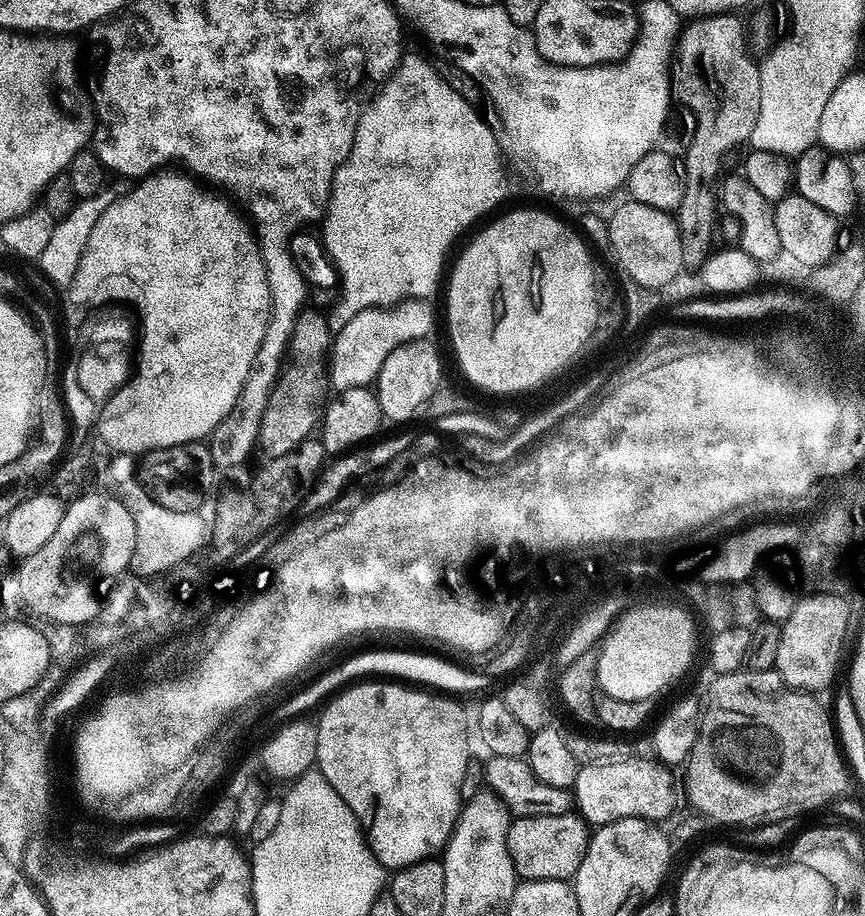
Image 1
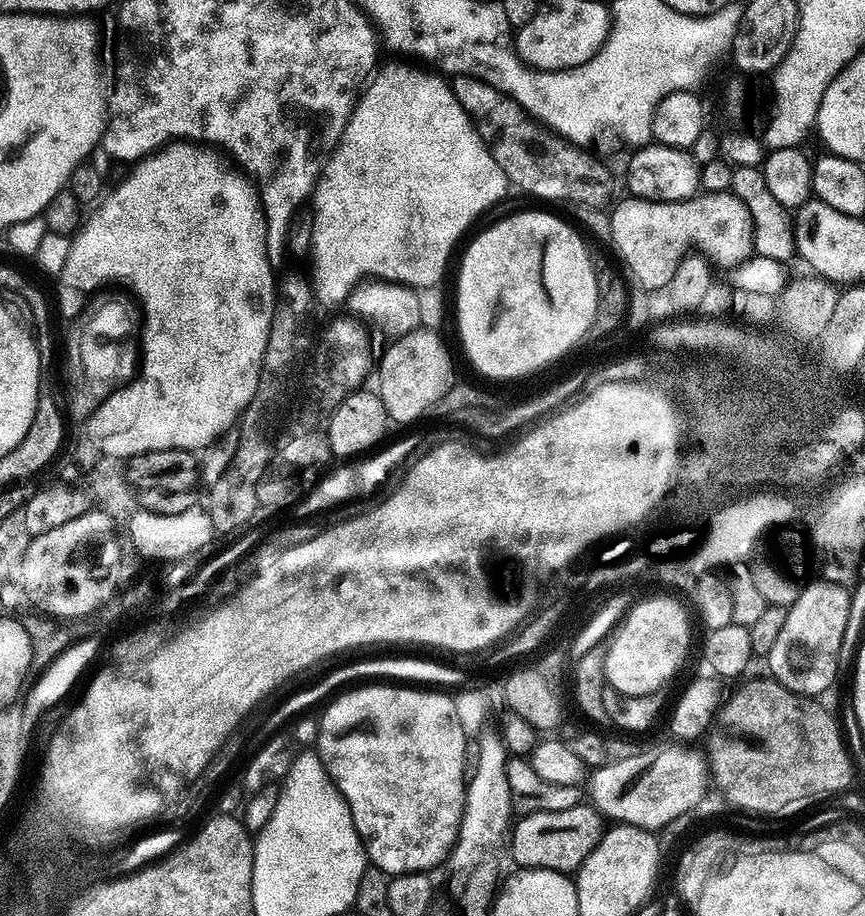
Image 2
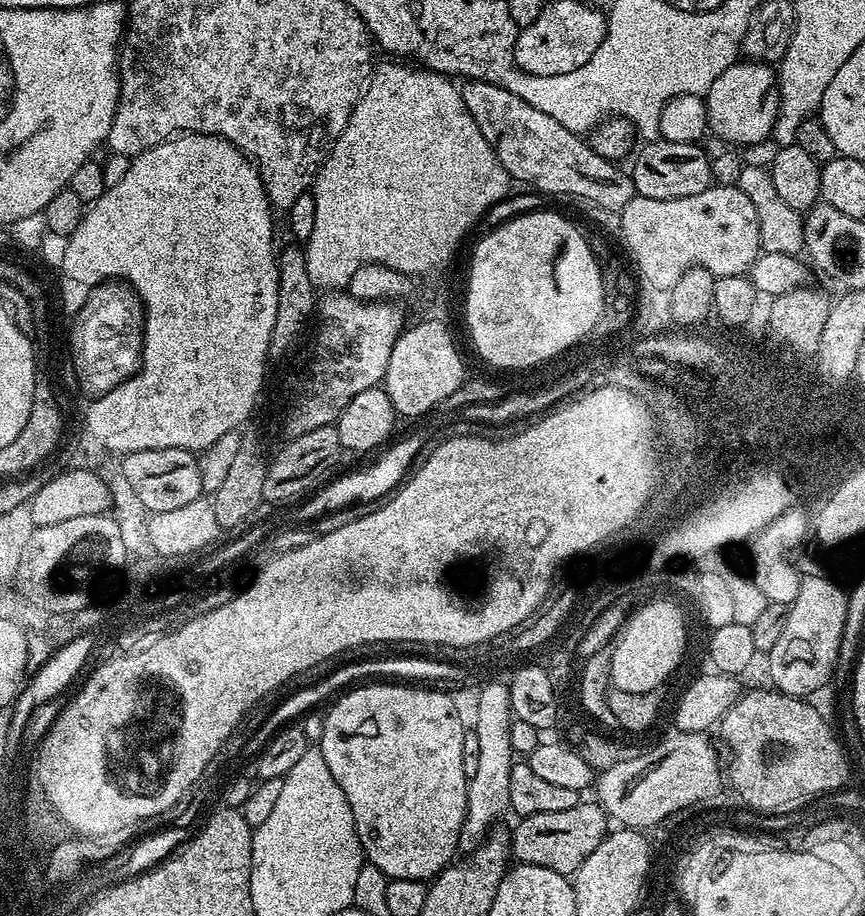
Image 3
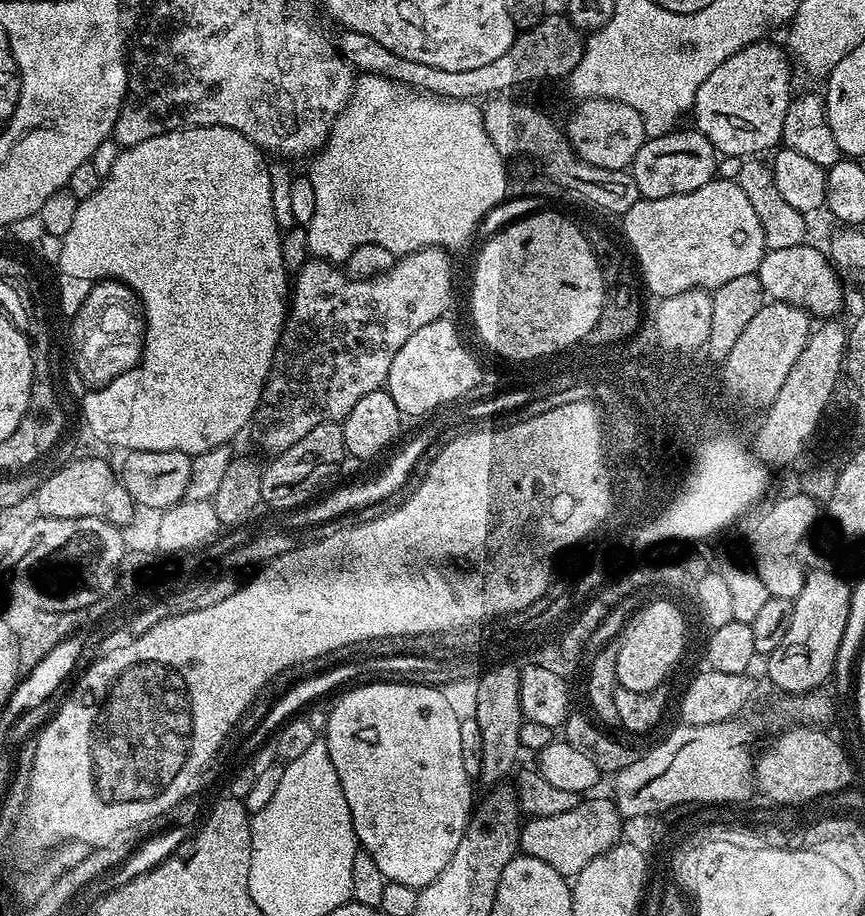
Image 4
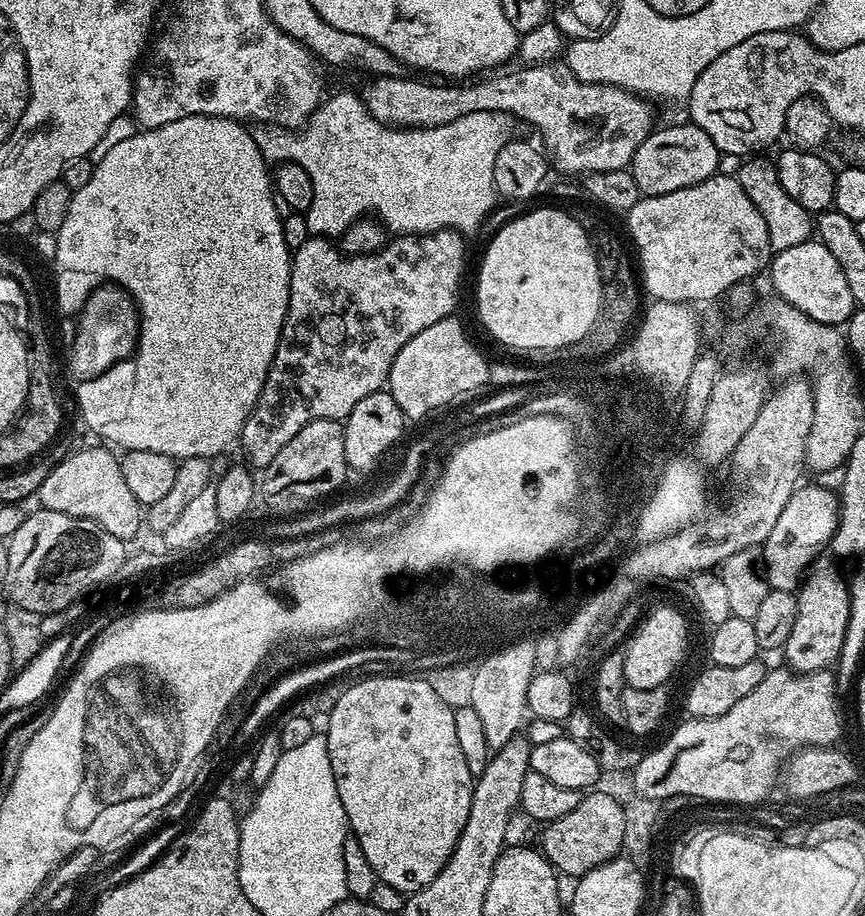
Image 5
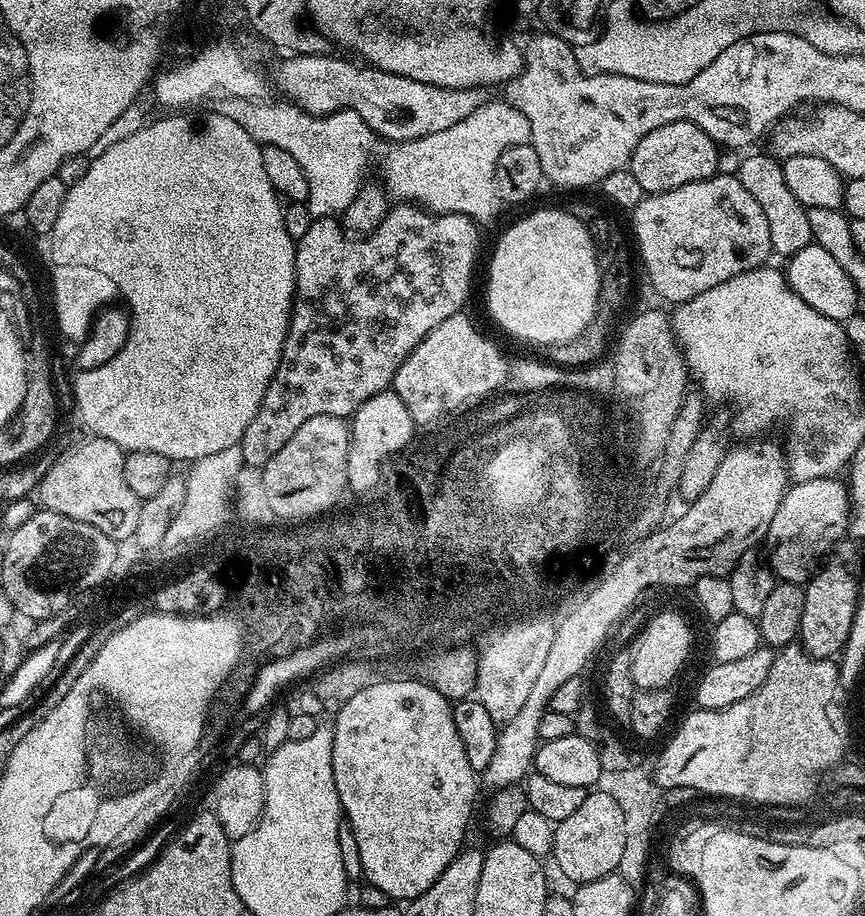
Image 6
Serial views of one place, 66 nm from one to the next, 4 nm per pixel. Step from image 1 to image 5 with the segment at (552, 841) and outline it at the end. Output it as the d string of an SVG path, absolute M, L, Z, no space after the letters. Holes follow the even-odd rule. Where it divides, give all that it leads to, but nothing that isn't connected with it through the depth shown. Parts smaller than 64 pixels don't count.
M607 790L596 791L581 795L578 806L570 814L553 820L543 829L542 851L557 873L579 878L621 855L626 834L624 804Z

